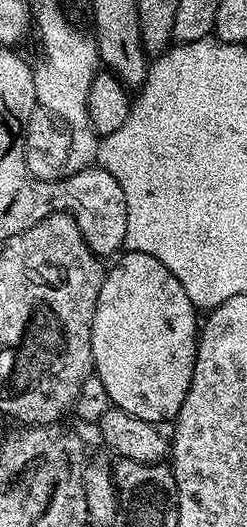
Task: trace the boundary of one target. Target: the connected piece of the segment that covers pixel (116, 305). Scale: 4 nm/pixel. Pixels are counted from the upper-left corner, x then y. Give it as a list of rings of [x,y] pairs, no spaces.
[[[125,251],[113,263],[113,269],[111,265],[106,272],[93,316],[95,375],[103,379],[110,402],[127,415],[154,423],[172,422],[191,387],[197,358],[198,310],[187,299],[183,283],[159,259]]]

